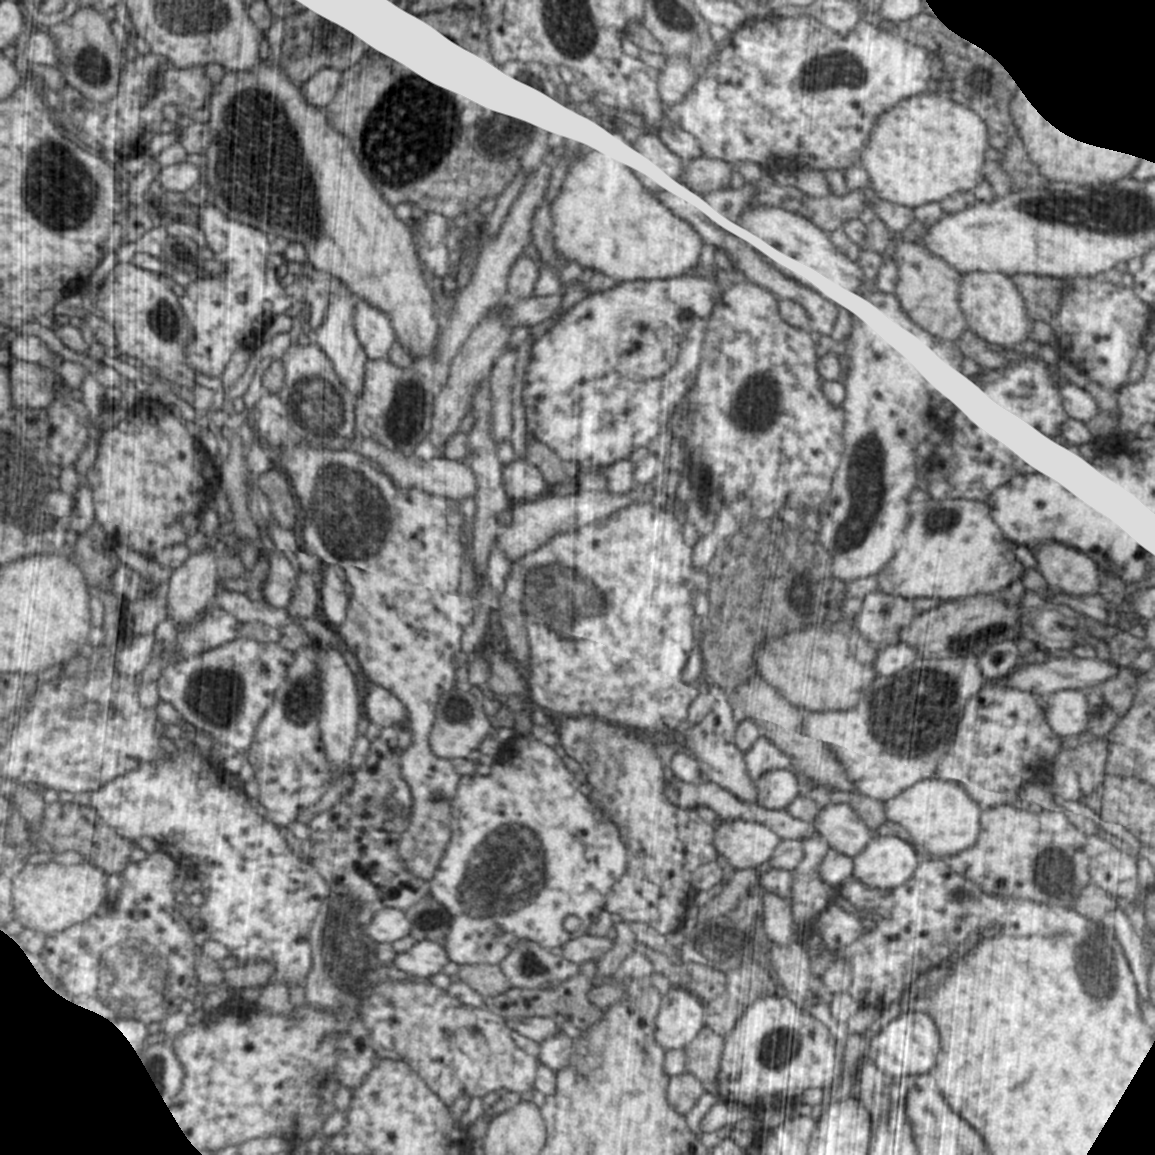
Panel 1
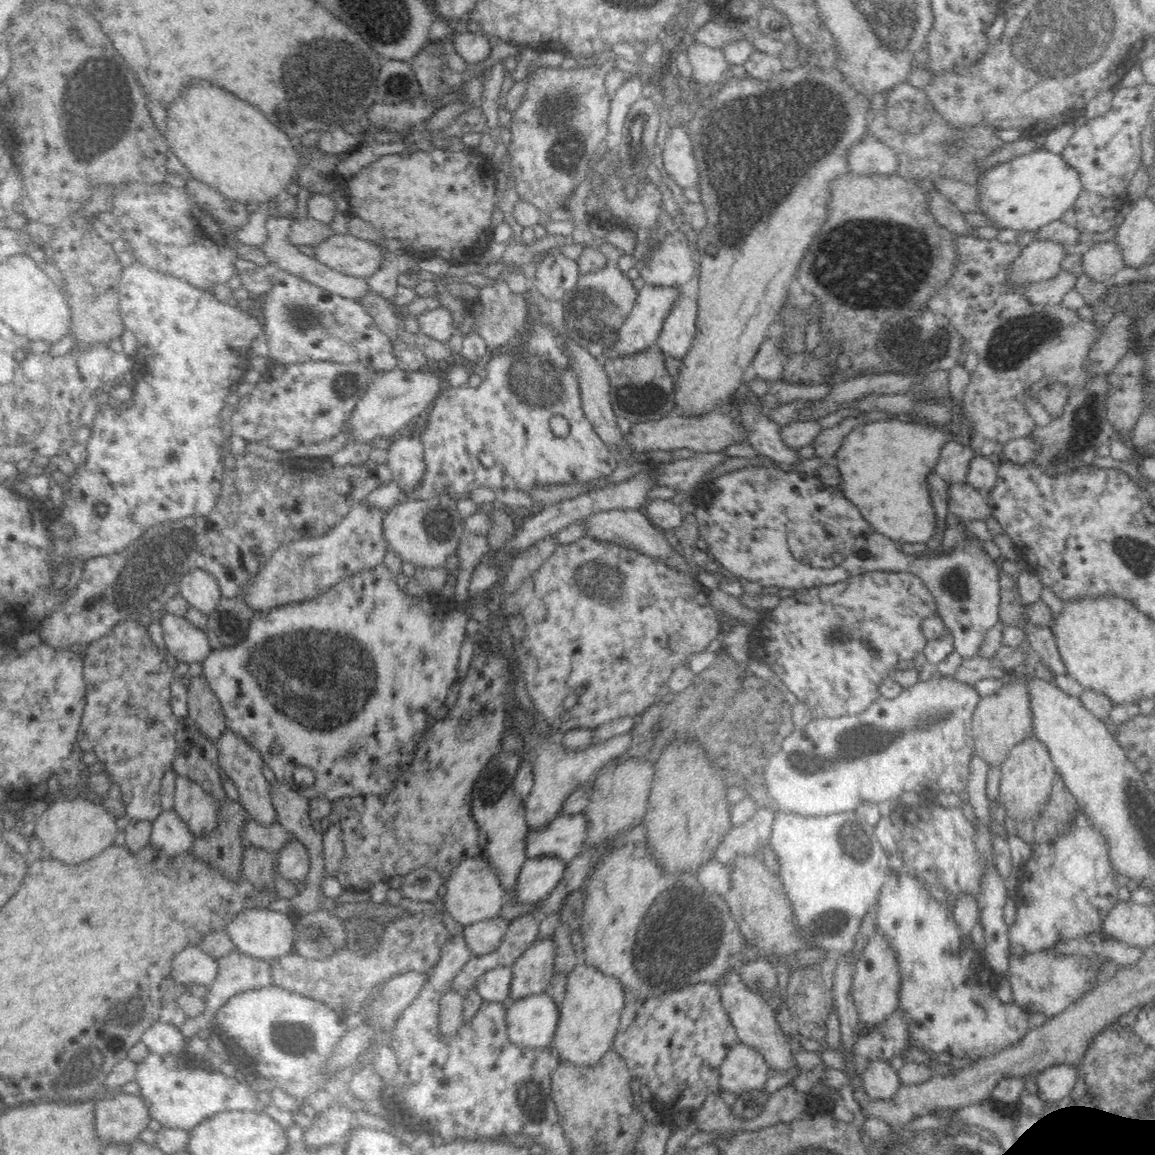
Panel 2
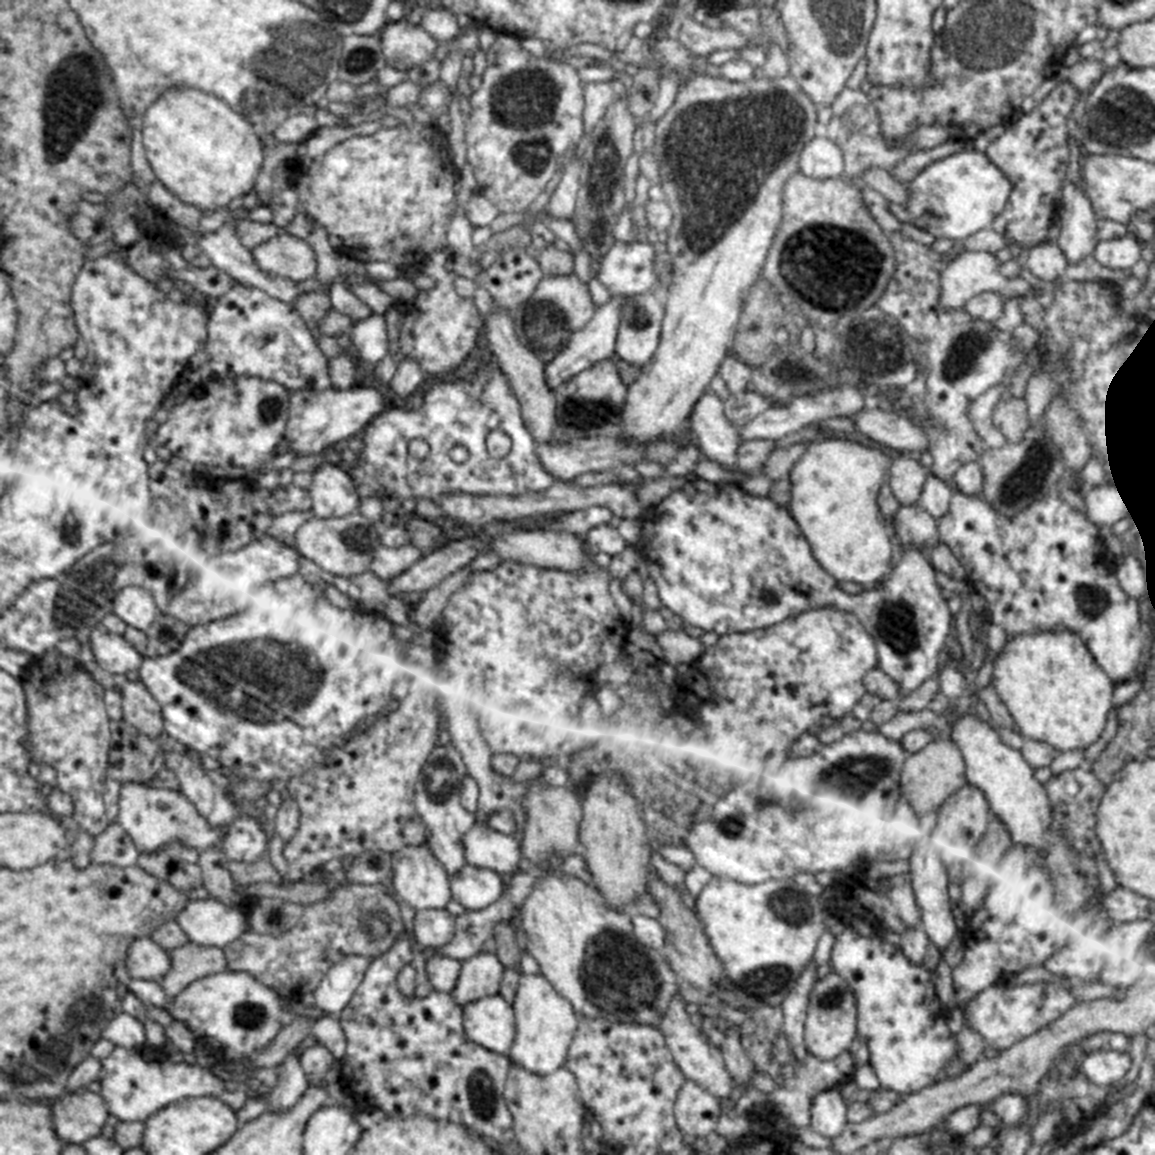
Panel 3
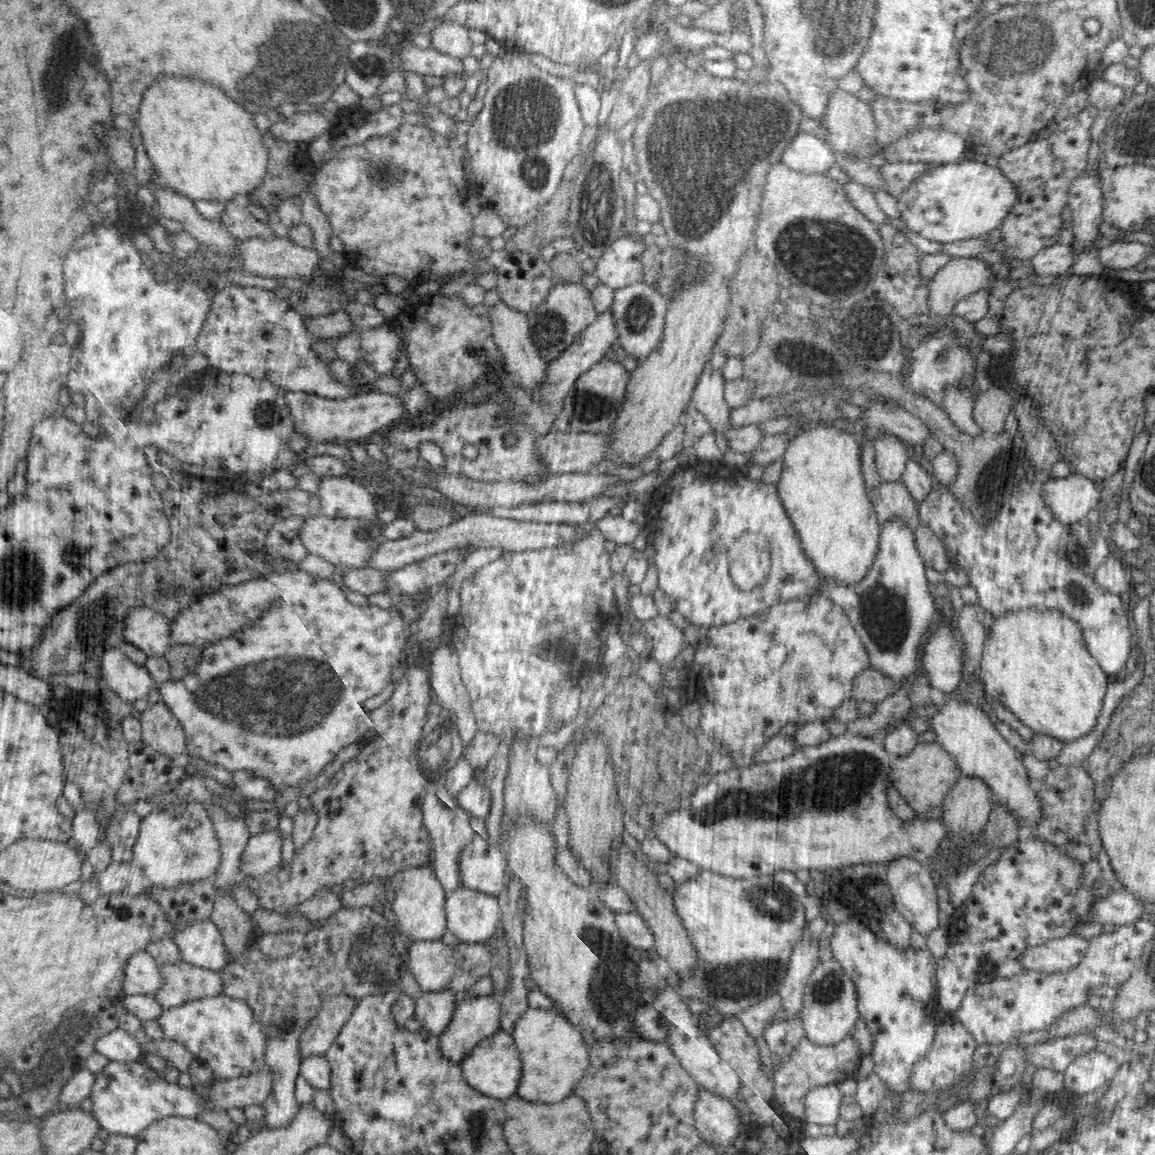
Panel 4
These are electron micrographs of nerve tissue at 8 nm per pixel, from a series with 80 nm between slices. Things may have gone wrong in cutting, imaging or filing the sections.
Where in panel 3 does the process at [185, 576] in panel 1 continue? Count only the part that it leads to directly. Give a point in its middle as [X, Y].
[293, 258]

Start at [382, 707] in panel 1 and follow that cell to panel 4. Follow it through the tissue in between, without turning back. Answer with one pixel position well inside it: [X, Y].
[343, 499]

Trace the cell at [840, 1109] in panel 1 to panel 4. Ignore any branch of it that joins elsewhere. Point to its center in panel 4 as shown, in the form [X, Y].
[181, 1149]

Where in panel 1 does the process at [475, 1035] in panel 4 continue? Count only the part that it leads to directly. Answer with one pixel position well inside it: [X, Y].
[841, 826]

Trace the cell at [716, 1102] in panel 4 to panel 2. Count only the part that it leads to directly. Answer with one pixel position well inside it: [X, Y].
[744, 1071]

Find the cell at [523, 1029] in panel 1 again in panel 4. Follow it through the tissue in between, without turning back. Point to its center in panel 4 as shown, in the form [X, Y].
[177, 847]

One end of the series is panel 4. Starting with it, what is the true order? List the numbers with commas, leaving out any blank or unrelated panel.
4, 3, 2, 1

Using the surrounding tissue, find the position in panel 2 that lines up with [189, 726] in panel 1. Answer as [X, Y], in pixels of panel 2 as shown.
[255, 310]

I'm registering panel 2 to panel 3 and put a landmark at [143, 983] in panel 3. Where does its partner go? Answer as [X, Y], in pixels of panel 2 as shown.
[180, 989]

